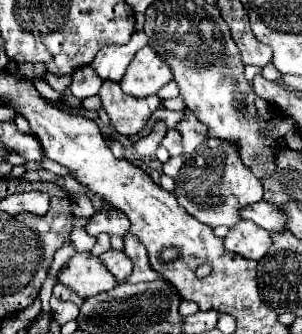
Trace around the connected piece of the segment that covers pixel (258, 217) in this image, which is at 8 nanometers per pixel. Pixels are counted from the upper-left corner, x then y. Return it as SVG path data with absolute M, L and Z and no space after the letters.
M265 200L251 204L249 208L243 208L243 218L253 220L255 224L259 224L261 228L269 230L269 232L283 232L285 228L285 210L277 204L269 204Z

